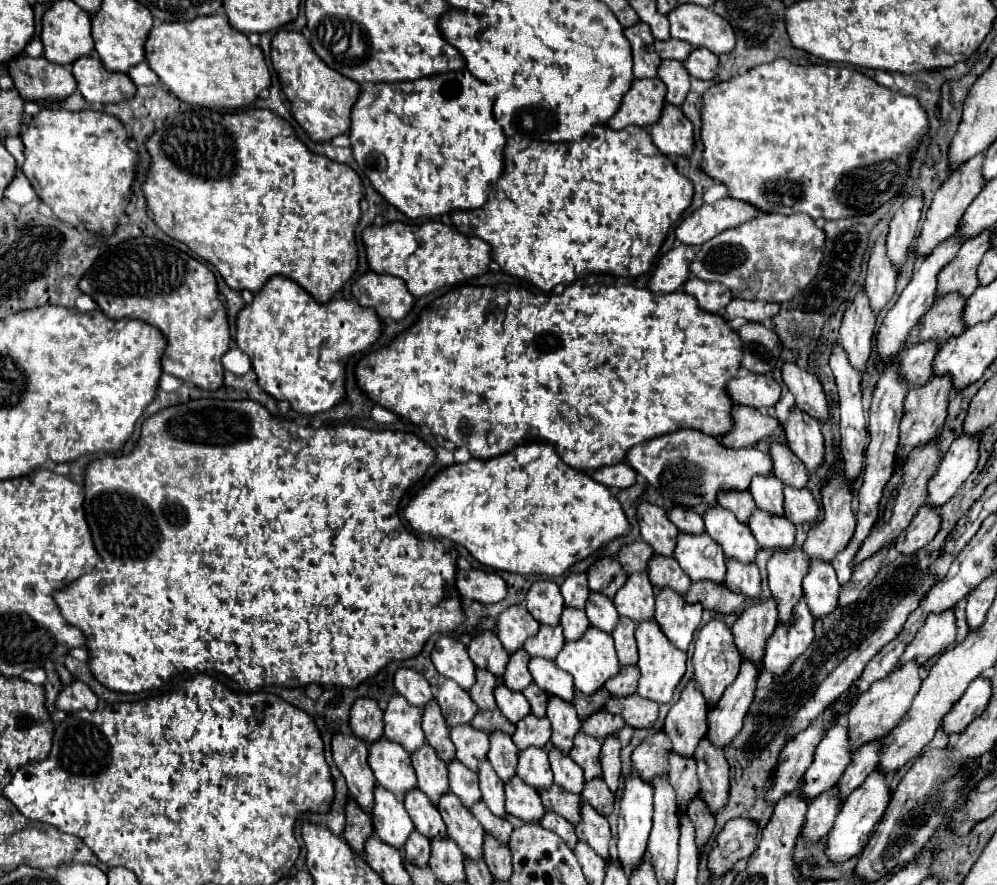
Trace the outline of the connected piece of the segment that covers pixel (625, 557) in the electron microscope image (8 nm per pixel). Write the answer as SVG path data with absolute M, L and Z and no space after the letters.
M637 541L619 551L619 563L627 573L641 573L647 571L653 555L655 555L653 549L645 541Z

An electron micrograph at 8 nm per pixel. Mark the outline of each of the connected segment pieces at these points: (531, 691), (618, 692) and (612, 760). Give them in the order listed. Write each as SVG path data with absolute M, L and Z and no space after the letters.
M531 683L531 687L527 687L523 691L523 695L529 699L531 711L533 711L535 717L545 717L547 715L547 701L549 701L547 693L543 693L535 683Z
M621 667L619 677L613 677L607 681L607 691L615 697L629 697L637 691L637 681L639 681L639 669L637 667Z
M609 737L603 741L601 747L601 767L603 767L603 781L611 789L611 793L617 791L619 779L621 779L621 757L619 757L621 745L617 737Z

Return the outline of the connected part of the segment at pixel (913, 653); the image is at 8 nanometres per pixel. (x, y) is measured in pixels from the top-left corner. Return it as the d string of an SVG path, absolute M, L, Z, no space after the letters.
M945 609L943 613L929 613L915 639L907 645L907 653L903 653L901 663L915 659L917 663L923 665L933 655L939 655L941 651L951 647L955 643L955 637L957 619L953 609Z

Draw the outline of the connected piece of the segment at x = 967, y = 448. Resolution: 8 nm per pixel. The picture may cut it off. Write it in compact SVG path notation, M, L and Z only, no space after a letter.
M963 433L951 443L939 467L939 473L931 477L927 503L941 507L945 501L949 501L951 495L957 493L963 481L967 481L967 477L975 471L979 461L979 439L981 435Z

